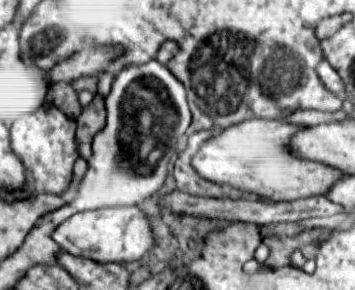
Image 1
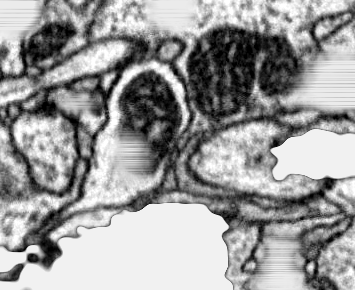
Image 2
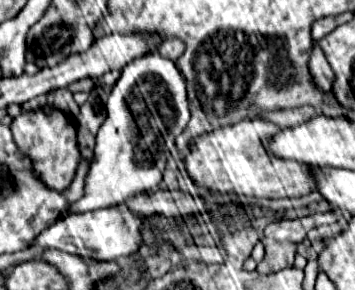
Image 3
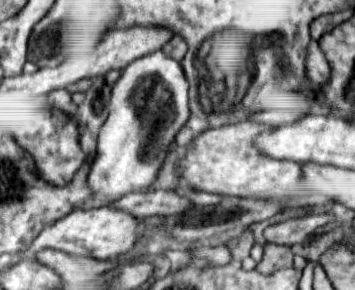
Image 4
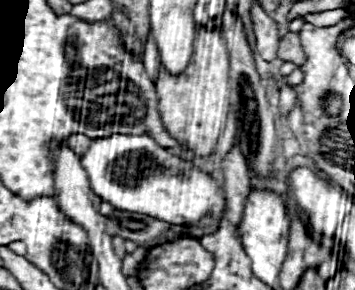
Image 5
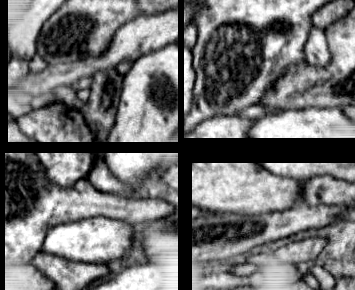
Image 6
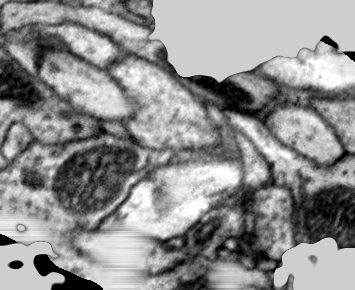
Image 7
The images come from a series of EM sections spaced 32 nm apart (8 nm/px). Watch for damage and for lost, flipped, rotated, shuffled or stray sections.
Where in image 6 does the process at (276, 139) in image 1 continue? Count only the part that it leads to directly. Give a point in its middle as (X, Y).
(226, 179)

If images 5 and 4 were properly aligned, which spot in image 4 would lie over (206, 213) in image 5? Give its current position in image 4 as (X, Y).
(110, 174)

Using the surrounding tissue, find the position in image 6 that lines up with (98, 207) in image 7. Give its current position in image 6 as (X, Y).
(210, 40)

